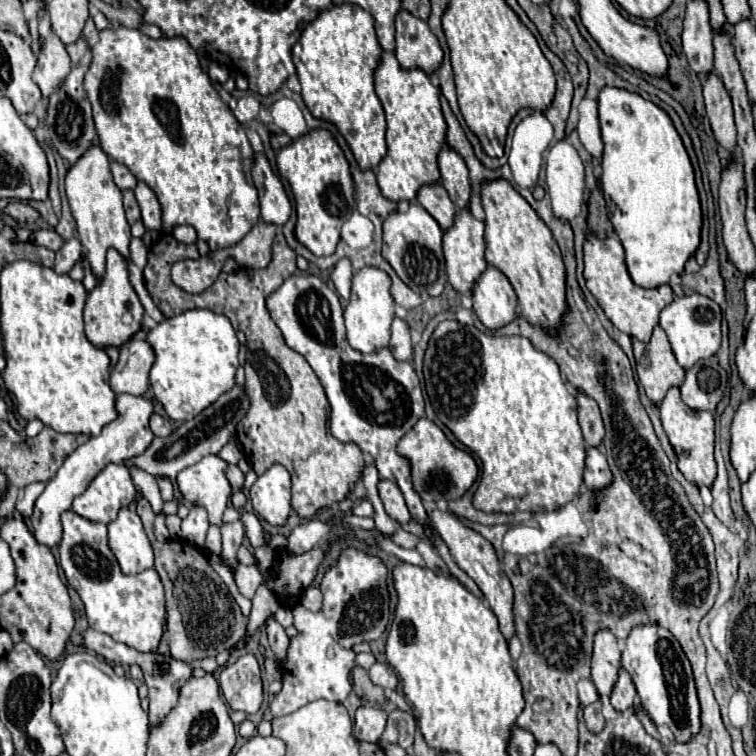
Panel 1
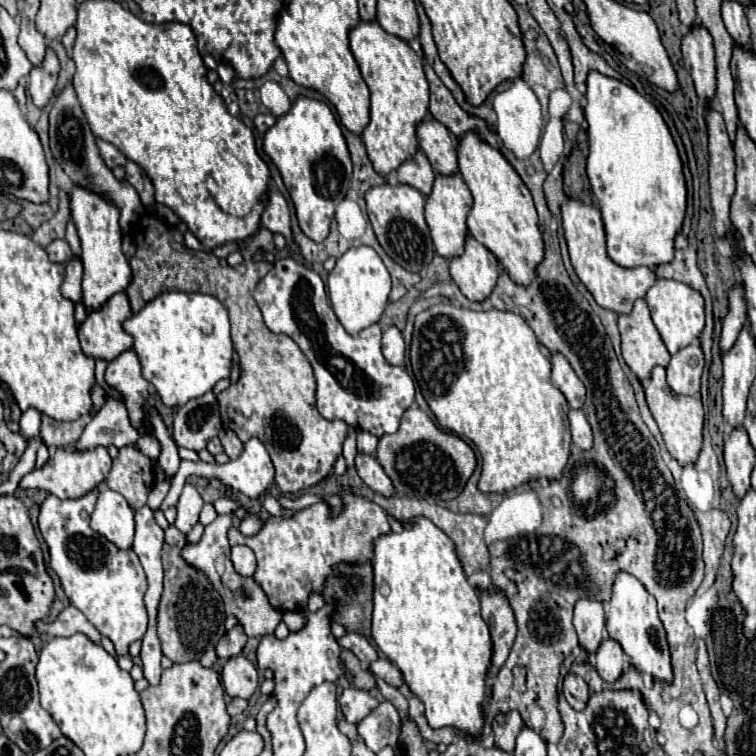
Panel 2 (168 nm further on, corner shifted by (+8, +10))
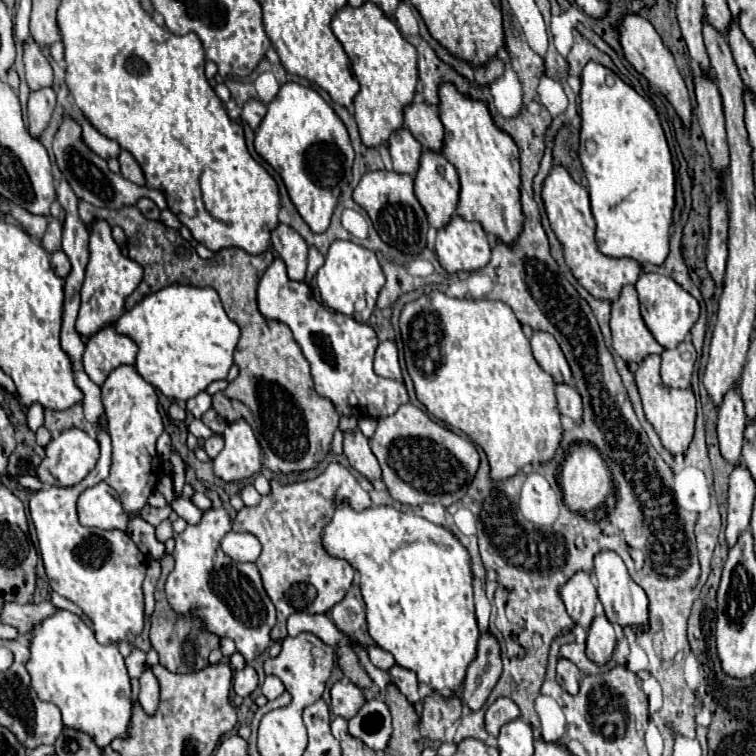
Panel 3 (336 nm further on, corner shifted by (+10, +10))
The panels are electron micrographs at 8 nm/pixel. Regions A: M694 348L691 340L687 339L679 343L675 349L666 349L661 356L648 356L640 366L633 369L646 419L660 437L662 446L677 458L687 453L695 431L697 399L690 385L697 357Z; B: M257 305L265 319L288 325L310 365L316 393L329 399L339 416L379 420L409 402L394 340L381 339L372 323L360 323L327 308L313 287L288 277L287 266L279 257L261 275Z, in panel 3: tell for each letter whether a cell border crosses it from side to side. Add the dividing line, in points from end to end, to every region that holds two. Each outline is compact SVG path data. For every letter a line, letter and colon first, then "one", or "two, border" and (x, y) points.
A: two, border (661, 356), (661, 380), (670, 387), (690, 388)
B: two, border (380, 338), (373, 356), (373, 370), (380, 376), (401, 380)

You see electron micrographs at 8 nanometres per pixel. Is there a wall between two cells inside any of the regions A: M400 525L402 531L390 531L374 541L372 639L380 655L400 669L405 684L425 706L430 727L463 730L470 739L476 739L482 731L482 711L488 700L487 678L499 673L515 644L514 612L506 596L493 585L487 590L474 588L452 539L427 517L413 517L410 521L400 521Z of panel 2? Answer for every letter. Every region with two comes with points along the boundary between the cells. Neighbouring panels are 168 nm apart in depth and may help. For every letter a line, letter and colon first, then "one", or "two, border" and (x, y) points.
A: two, border (479, 590), (481, 618), (489, 630), (491, 641), (487, 677)

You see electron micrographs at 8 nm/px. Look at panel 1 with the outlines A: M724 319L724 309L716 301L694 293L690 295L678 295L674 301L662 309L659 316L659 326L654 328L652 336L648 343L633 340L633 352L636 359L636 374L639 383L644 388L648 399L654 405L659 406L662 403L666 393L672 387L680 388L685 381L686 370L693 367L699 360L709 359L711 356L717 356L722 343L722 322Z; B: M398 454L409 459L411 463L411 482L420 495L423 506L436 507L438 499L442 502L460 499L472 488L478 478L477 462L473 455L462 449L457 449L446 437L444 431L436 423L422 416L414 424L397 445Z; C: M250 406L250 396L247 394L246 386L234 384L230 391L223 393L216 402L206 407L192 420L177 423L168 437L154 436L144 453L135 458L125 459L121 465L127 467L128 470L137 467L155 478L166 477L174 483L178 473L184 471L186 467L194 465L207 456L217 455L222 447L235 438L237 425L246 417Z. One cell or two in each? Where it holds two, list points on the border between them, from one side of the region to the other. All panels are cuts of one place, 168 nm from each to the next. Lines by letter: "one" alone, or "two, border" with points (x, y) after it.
A: two, border (658, 326), (665, 333), (675, 360), (685, 370)
B: one
C: one

